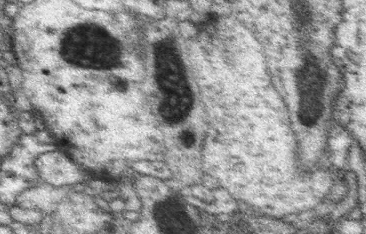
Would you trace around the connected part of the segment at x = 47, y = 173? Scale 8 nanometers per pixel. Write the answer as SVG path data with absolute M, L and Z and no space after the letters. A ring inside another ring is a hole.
M59 150L41 153L34 161L34 165L39 183L49 182L49 185L53 186L70 186L79 183L83 175L83 169L72 160L70 155Z

